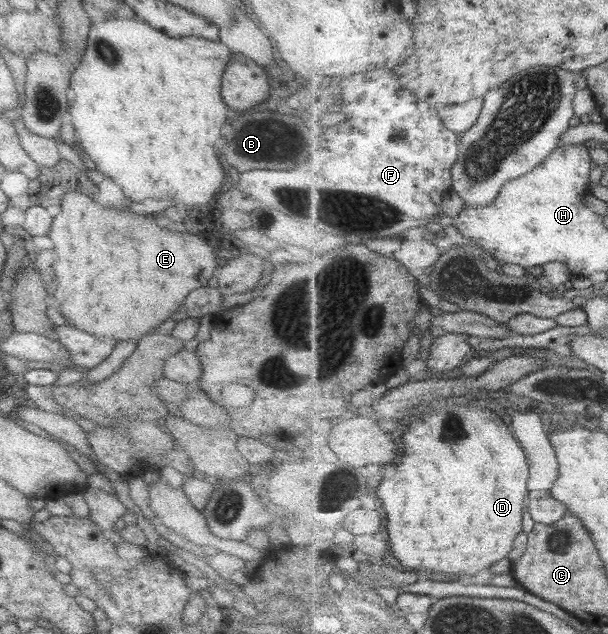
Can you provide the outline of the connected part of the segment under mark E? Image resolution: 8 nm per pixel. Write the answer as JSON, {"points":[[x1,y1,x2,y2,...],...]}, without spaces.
{"points":[[66,192,60,208,52,217,47,236,53,242,53,296,59,302,59,312,65,324,91,334,97,339,138,341,165,322,184,303,190,290,206,285,217,268,213,250,205,240,191,234,169,234,155,226,151,218,121,210,103,210,89,196,80,192]]}

